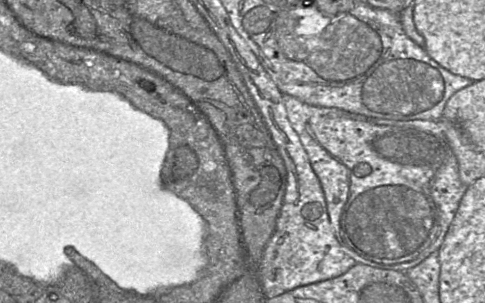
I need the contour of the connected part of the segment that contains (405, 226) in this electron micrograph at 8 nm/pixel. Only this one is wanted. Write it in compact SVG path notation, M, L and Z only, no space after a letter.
M283 94L283 101L288 120L298 134L311 167L320 181L334 234L343 251L352 257L356 264L406 272L427 259L432 253L438 252L467 188L460 180L458 161L447 143L441 121L370 119L337 108L309 105L285 94Z

